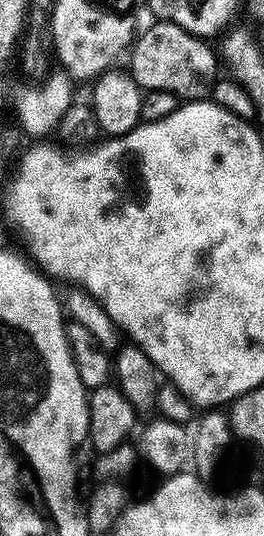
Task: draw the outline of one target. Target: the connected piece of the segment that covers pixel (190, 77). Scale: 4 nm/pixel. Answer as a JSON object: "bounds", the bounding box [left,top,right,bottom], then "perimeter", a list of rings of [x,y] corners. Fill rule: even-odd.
{"bounds":[130,22,218,101],"perimeter":[[[152,22],[148,29],[135,37],[130,49],[132,68],[130,74],[136,79],[141,90],[153,92],[166,90],[179,96],[181,101],[203,100],[212,91],[212,85],[218,79],[218,56],[207,39],[182,30],[182,26],[167,22]]]}

